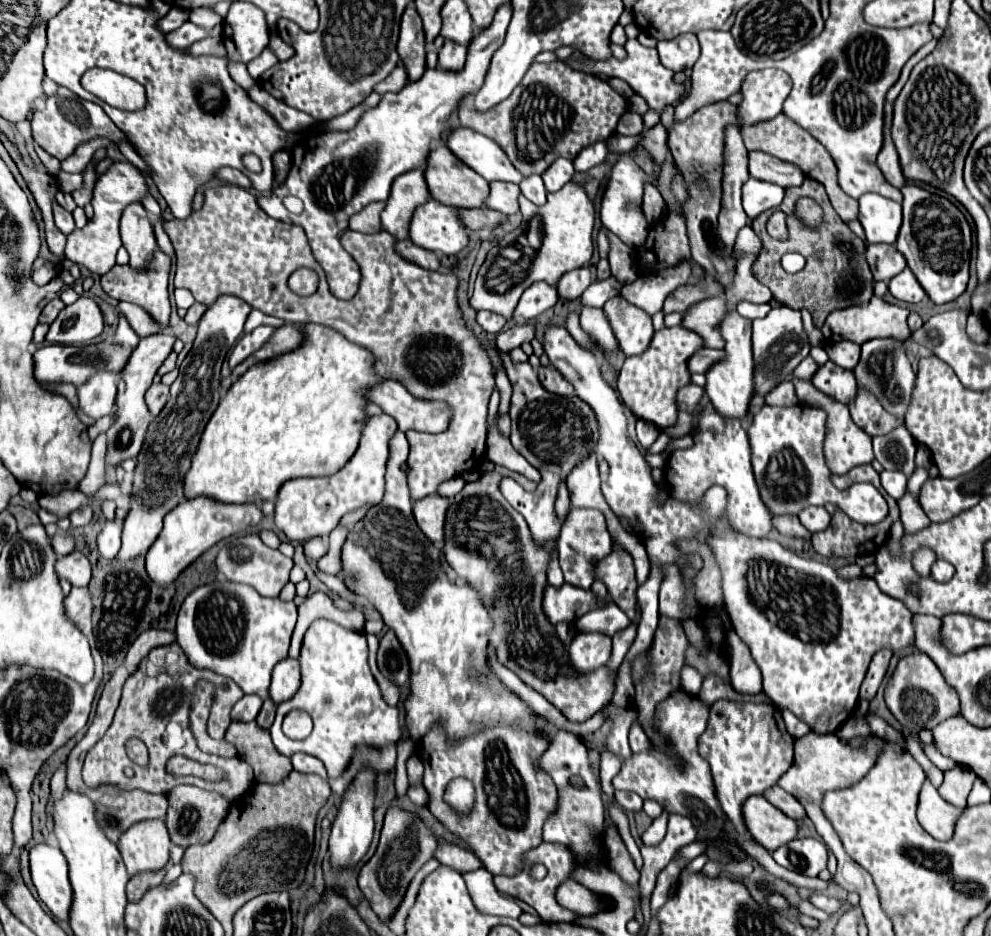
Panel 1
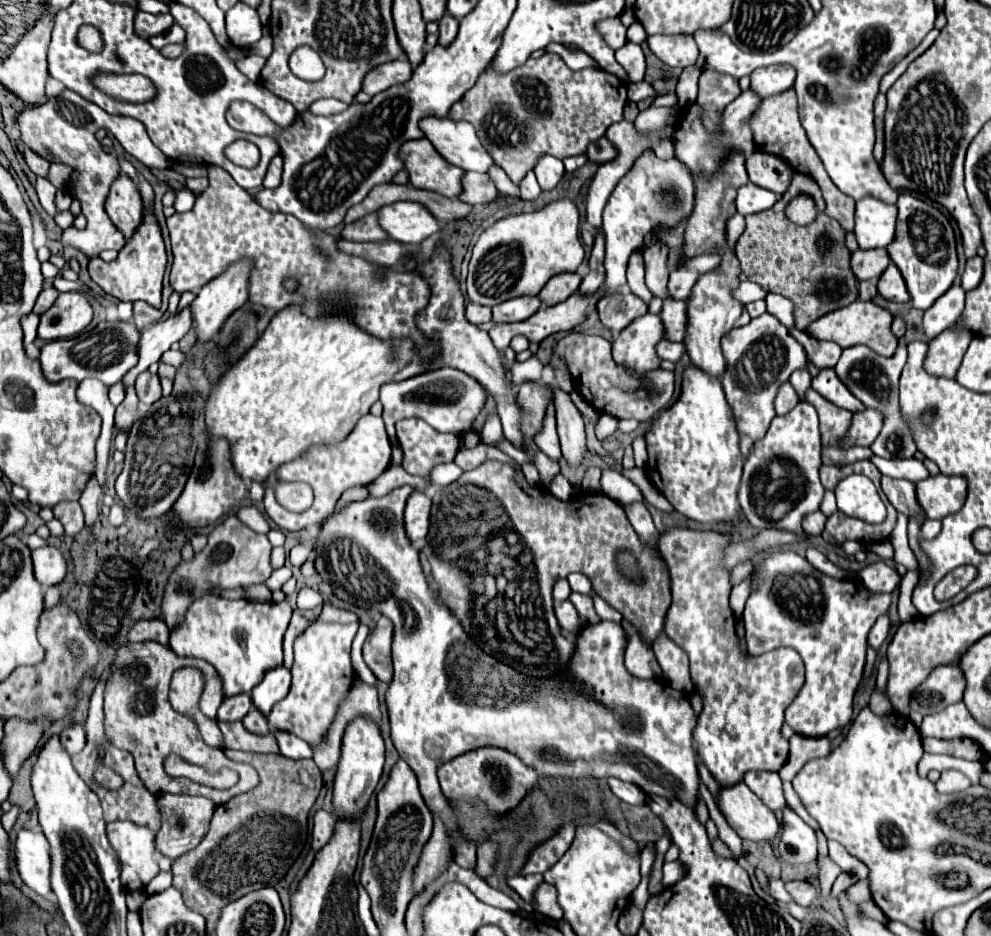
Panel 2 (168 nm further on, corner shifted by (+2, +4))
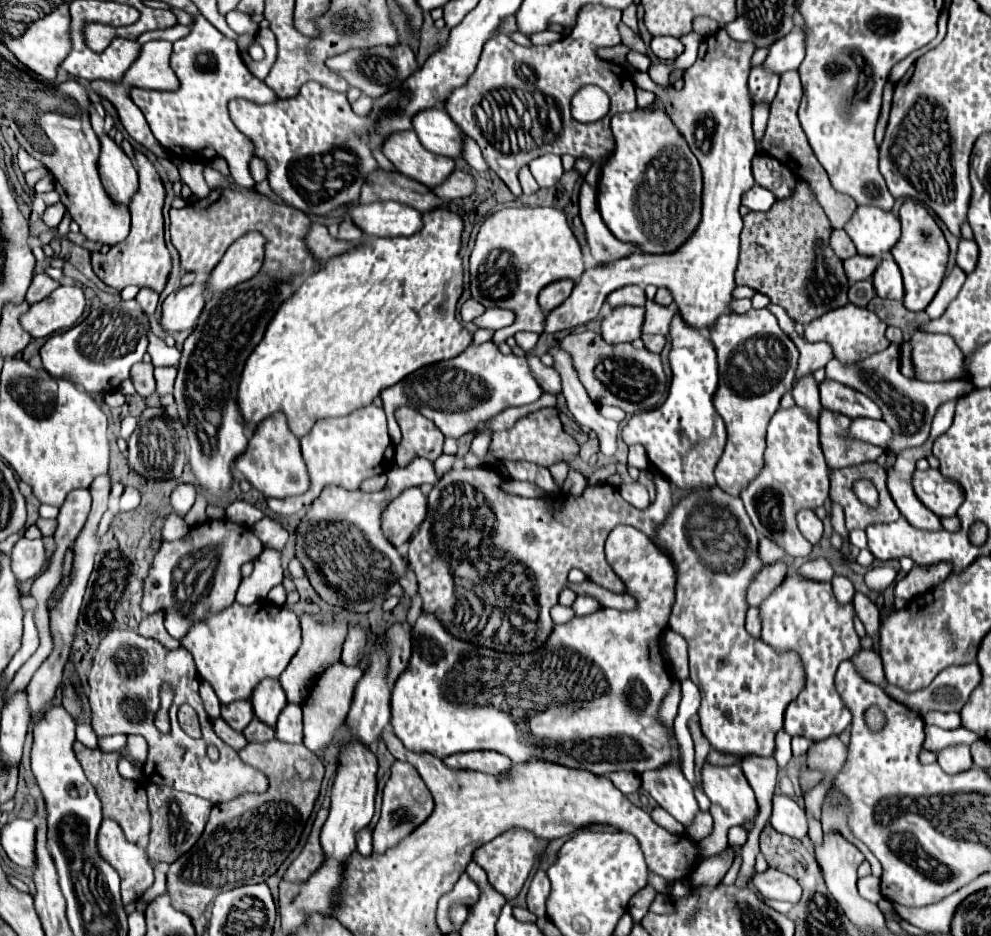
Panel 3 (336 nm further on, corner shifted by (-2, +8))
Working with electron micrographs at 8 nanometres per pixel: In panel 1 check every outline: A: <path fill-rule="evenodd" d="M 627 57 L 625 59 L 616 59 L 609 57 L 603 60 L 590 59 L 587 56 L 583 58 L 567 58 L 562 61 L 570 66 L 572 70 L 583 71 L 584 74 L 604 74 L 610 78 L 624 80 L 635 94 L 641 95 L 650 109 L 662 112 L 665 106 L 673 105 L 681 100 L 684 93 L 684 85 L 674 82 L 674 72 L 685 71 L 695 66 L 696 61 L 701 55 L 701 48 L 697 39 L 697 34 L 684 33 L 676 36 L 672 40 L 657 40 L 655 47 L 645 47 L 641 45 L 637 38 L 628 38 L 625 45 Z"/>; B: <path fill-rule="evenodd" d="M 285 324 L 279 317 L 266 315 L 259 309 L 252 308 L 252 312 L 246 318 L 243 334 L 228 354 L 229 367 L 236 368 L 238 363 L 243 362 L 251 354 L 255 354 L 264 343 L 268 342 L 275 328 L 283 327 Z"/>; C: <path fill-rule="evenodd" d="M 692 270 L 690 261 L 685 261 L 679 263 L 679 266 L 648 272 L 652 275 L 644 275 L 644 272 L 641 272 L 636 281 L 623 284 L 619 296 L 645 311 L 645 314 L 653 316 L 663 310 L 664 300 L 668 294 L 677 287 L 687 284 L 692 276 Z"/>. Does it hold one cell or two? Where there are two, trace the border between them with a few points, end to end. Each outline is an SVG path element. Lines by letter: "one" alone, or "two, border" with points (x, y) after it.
A: two, border (655, 47), (659, 60), (673, 72)
B: two, border (275, 327), (260, 325), (249, 332), (243, 333)
C: one

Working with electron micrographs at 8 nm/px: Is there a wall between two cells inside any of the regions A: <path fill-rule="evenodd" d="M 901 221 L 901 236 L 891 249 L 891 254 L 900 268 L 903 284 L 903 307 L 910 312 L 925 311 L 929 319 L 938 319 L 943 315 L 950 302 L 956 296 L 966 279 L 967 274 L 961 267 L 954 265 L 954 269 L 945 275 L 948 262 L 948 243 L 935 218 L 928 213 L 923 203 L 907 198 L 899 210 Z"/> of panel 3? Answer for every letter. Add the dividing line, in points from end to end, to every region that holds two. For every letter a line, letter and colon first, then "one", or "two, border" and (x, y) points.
A: two, border (945, 275), (935, 293), (925, 310)

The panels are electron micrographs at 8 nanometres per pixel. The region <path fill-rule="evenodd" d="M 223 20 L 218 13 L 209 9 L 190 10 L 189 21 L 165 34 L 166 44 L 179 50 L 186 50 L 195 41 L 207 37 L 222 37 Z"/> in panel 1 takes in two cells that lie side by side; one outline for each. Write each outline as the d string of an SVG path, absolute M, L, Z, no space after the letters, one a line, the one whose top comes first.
M196 8L190 10L189 20L200 28L211 30L215 26L222 25L224 19L218 13L209 9Z
M186 21L178 29L170 31L165 34L166 44L170 47L186 50L192 46L195 41L200 41L207 37L222 37L222 25L215 26L211 30L205 30L204 28L194 25L194 23Z

